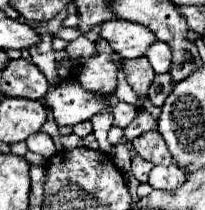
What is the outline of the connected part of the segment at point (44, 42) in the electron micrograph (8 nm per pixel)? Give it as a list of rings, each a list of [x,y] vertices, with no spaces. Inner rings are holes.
[[[43,33],[43,35],[41,35],[41,45],[35,45],[35,47],[29,49],[29,51],[31,51],[33,63],[43,71],[43,75],[49,79],[49,83],[55,85],[57,69],[55,69],[55,57],[53,57],[51,41],[53,41],[53,37],[51,37],[49,33]]]

